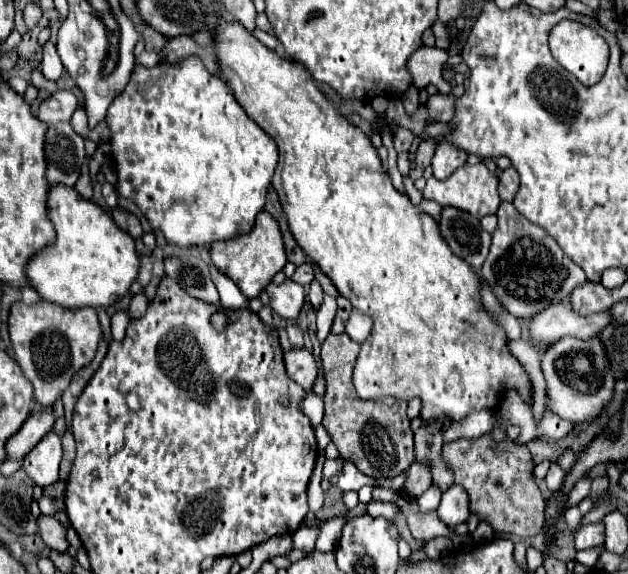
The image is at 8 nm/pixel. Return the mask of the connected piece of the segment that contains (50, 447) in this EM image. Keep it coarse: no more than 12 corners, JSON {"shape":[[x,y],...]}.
{"shape":[[49,431],[23,459],[41,487],[59,479],[61,439]]}

